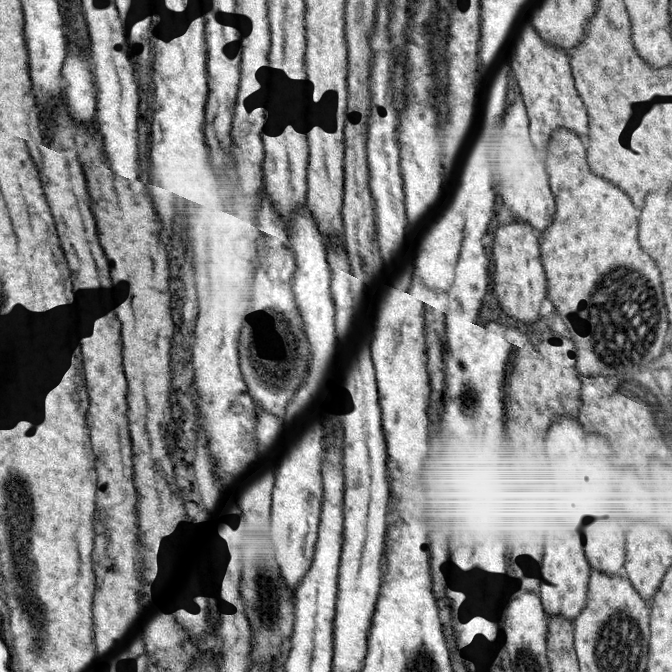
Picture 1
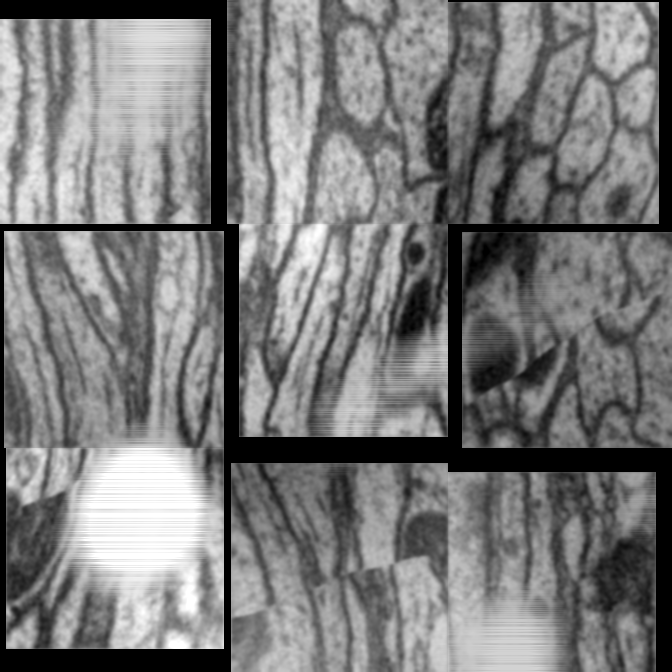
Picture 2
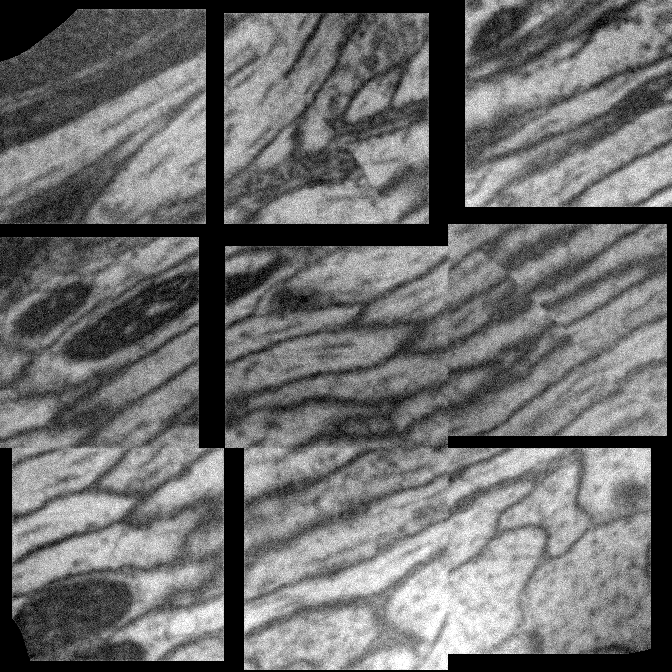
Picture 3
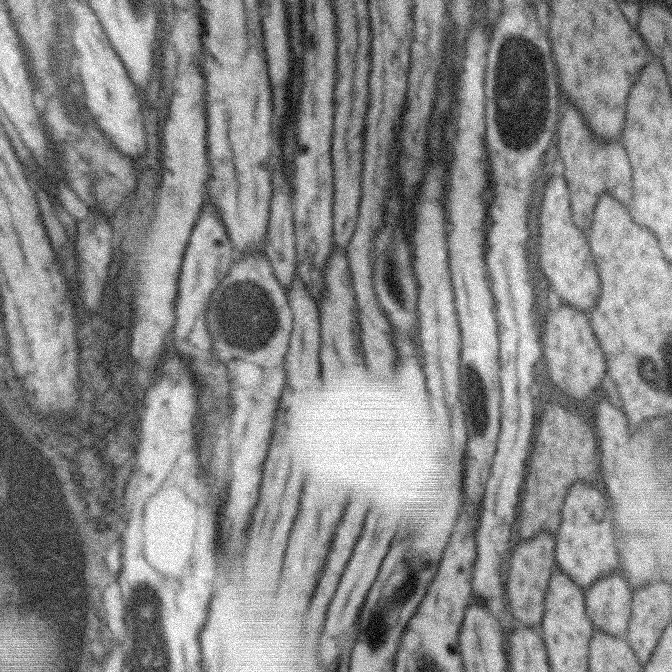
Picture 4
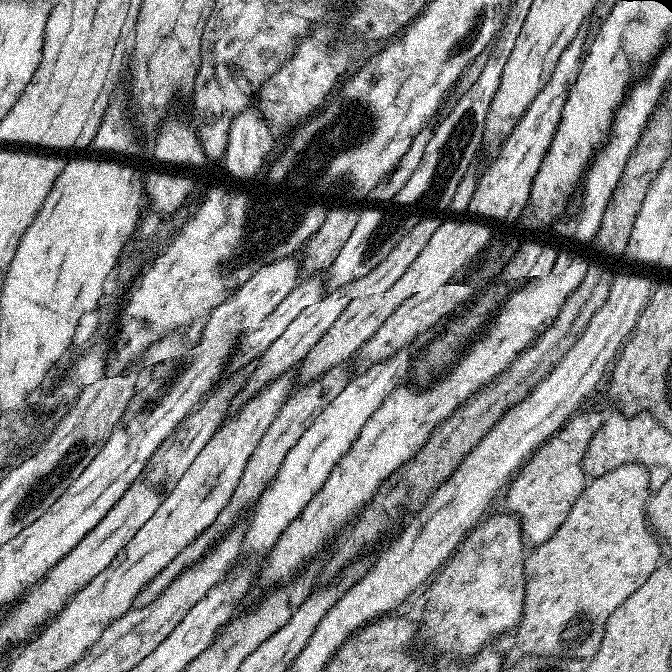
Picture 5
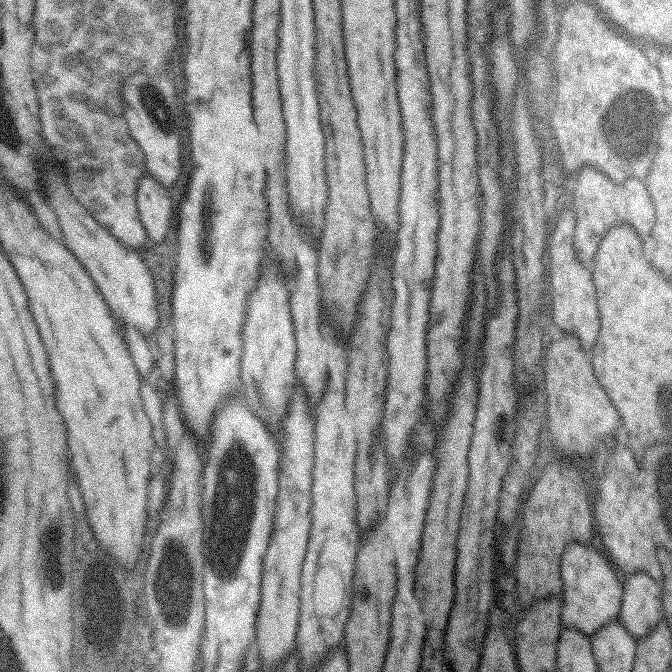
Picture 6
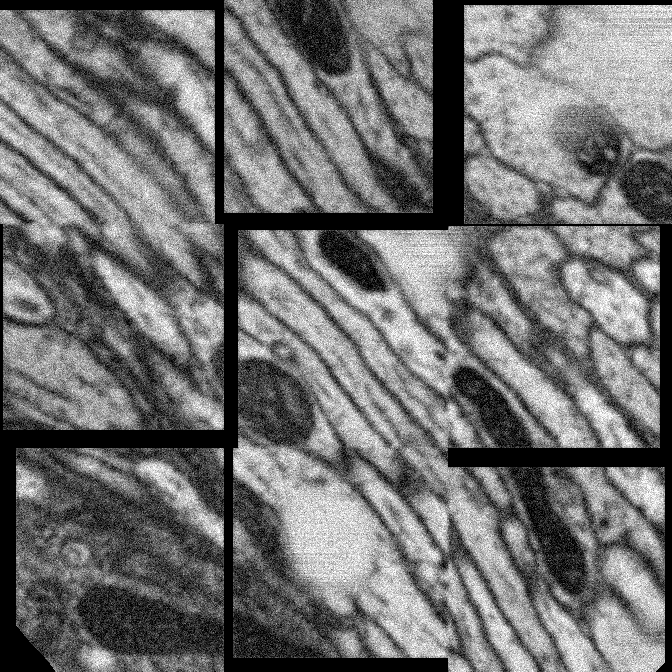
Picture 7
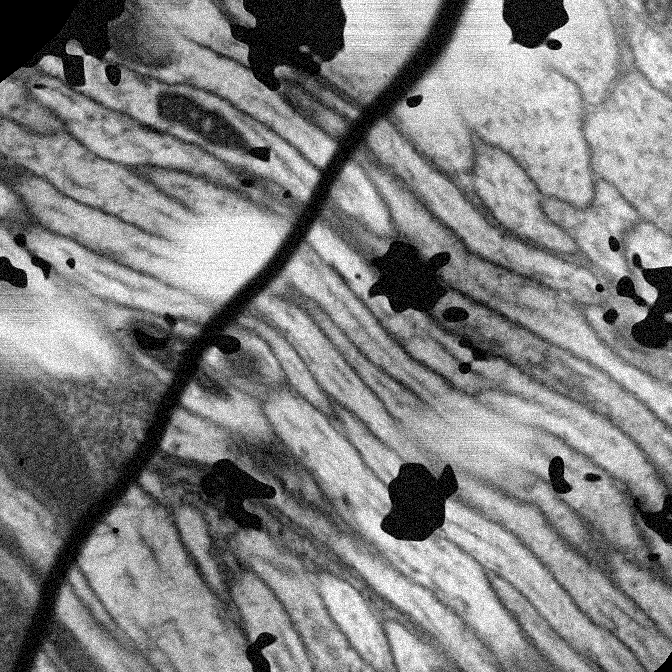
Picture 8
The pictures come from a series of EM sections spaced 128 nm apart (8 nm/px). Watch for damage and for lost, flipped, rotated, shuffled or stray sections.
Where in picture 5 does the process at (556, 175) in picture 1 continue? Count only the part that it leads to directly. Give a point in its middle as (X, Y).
(604, 551)

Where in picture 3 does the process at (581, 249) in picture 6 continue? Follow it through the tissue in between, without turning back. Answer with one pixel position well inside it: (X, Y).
(550, 504)

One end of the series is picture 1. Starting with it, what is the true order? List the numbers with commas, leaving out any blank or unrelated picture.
1, 2, 7, 4, 8, 3, 6, 5

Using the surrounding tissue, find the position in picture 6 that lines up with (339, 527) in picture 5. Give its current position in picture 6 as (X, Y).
(455, 476)

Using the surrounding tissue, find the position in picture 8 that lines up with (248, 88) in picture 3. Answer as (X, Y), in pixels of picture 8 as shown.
(117, 570)

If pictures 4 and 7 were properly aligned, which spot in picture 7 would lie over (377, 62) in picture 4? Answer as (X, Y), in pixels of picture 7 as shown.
(174, 126)

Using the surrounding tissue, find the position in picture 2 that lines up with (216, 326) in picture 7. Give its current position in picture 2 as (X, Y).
(443, 496)

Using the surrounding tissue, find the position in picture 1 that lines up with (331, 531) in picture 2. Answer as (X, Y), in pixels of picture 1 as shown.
(160, 312)

